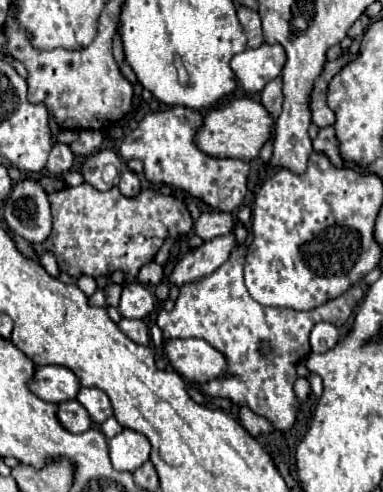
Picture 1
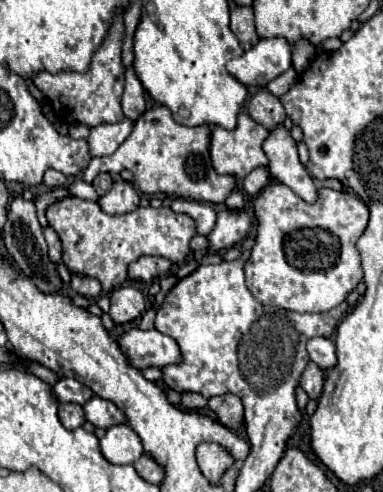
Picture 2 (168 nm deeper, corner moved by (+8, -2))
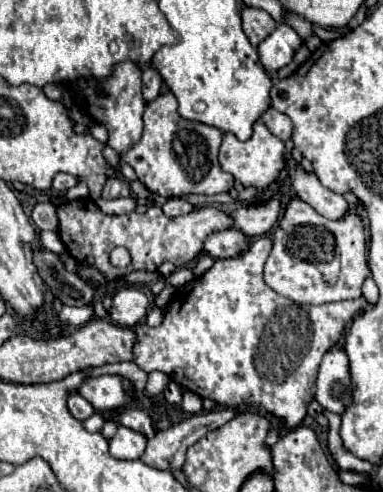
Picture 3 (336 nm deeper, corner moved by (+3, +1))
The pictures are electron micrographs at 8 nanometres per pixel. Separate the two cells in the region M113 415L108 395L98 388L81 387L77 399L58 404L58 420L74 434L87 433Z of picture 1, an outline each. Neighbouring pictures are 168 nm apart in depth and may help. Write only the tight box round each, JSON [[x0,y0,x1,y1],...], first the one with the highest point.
[[77,387,113,426],[57,399,94,434]]

